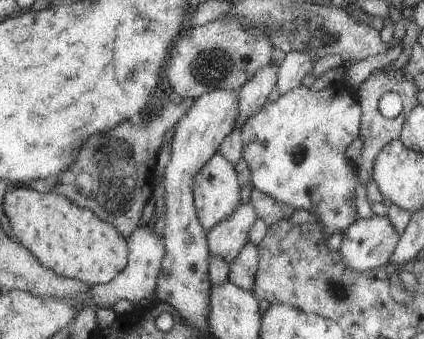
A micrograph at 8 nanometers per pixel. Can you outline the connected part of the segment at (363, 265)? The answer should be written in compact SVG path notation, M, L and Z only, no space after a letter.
M387 215L360 218L343 231L340 255L345 267L352 271L370 271L388 264L400 236Z

